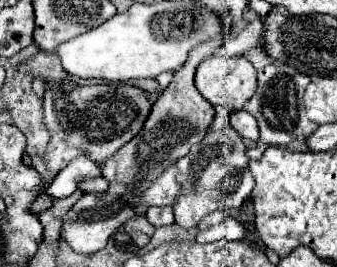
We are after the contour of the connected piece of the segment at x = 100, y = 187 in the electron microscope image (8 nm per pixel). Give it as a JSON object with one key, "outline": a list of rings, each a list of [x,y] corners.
{"outline":[[[97,177],[97,179],[85,179],[83,183],[79,183],[79,189],[83,193],[103,193],[107,191],[109,183],[103,179],[103,177]]]}

